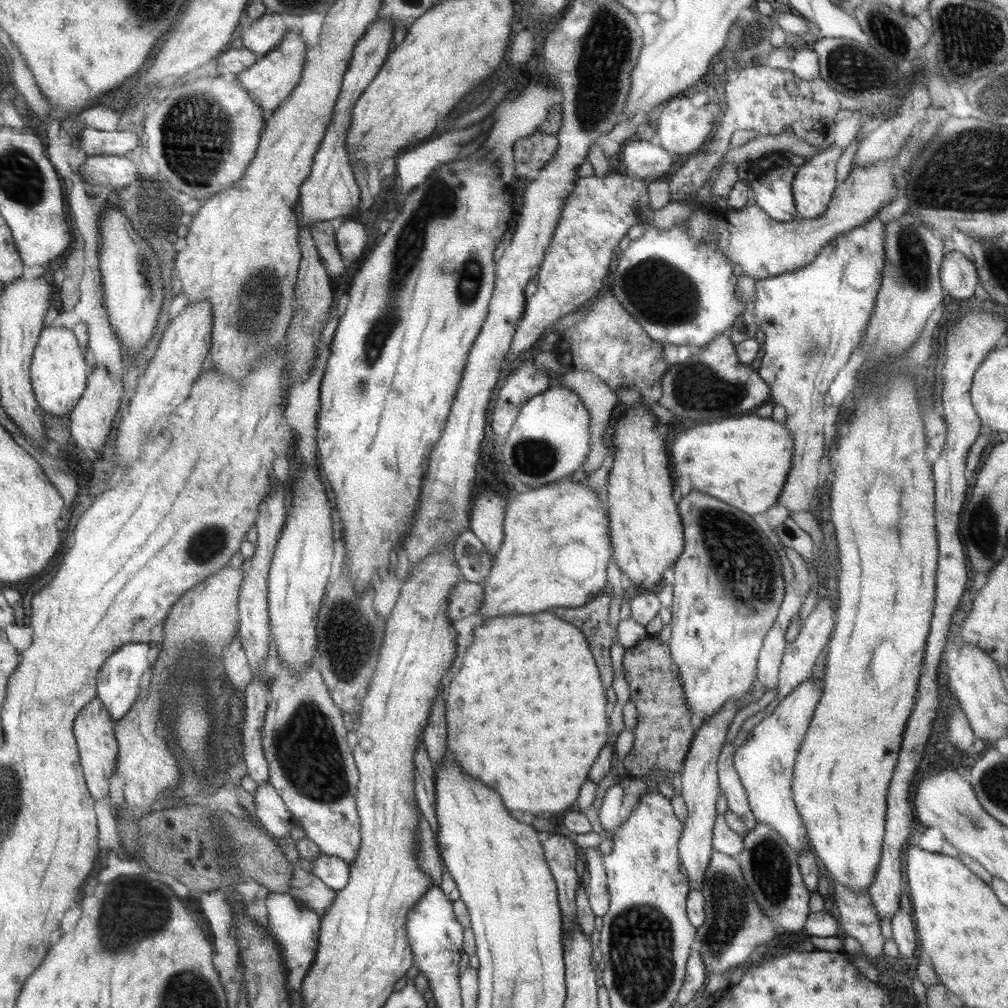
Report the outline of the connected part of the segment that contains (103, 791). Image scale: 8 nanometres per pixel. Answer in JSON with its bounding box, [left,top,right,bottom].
[75,696,121,800]

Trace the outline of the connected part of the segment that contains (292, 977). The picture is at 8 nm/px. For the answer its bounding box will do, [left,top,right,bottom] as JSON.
[267,892,323,992]

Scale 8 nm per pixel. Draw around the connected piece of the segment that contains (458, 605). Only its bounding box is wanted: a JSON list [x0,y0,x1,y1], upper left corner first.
[449,580,485,622]

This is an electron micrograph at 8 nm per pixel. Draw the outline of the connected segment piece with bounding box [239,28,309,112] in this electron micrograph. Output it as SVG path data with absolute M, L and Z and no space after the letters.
M291 28L289 34L283 38L283 42L271 54L261 56L261 60L239 78L247 86L247 90L257 96L257 100L261 102L261 106L265 106L265 110L277 112L301 86L307 64L309 64L309 44L305 42L305 36L301 34L299 28Z

